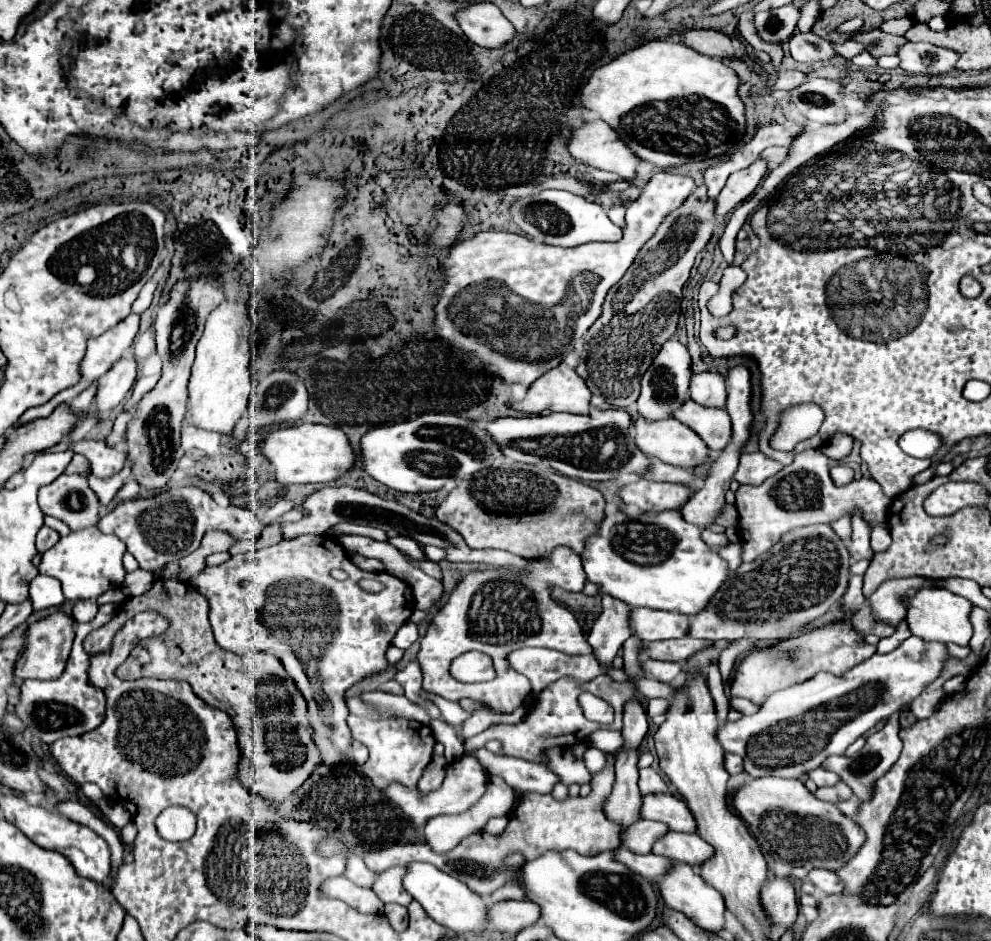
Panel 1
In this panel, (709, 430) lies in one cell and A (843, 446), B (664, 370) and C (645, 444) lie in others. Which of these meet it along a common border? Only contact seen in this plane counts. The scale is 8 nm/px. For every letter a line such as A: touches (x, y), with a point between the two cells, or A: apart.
A: apart
B: touches (679, 407)
C: touches (695, 432)

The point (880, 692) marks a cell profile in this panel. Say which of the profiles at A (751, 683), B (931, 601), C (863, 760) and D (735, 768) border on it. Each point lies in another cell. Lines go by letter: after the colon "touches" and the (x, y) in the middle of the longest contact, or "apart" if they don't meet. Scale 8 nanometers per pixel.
A: touches (816, 674)
B: touches (929, 641)
C: touches (830, 756)
D: touches (739, 756)

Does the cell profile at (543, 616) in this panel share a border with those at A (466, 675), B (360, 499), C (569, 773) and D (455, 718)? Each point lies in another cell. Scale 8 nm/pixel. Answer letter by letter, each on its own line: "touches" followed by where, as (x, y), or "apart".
A: touches (474, 682)
B: touches (509, 566)
C: apart
D: touches (440, 695)

